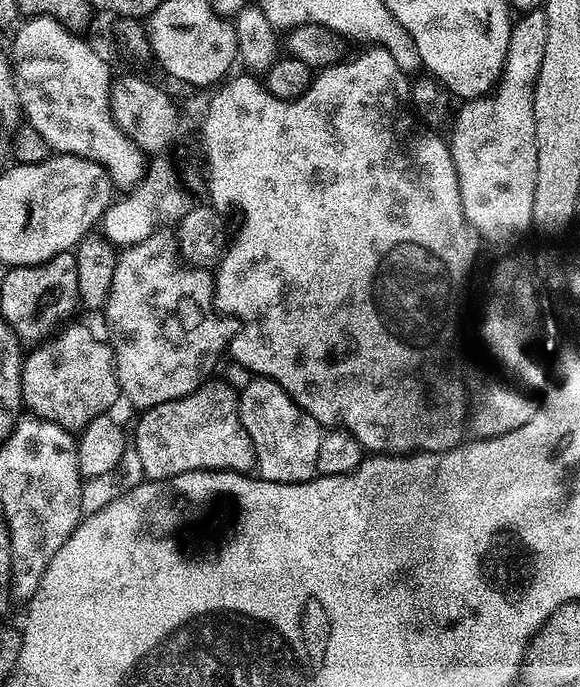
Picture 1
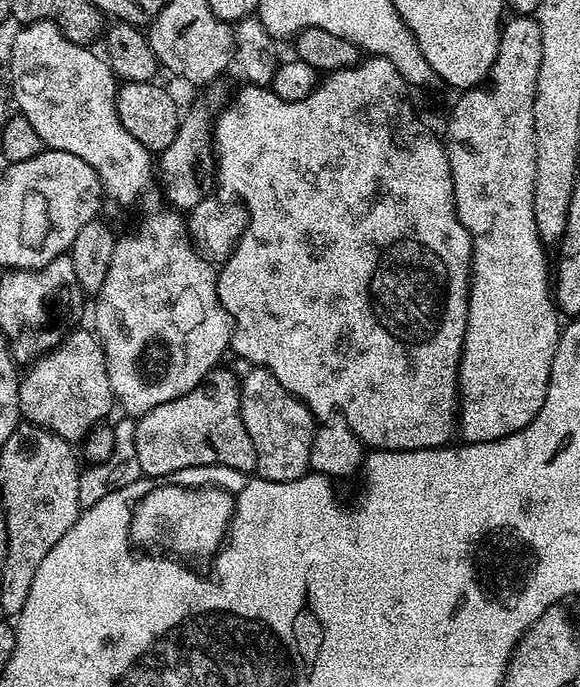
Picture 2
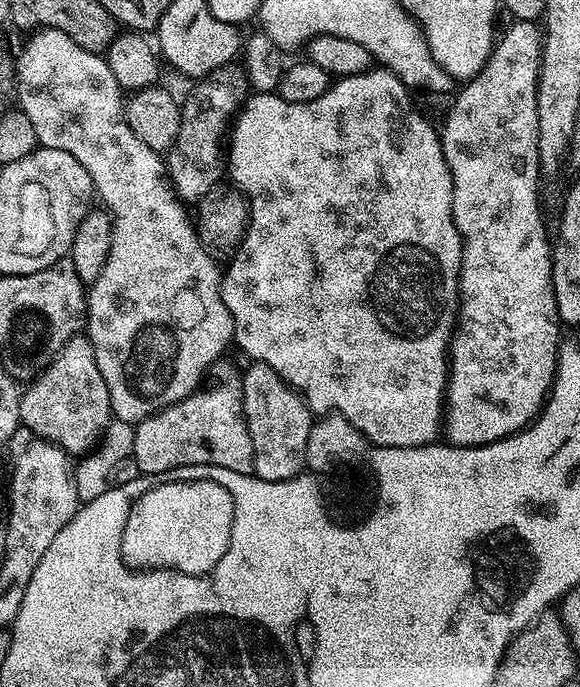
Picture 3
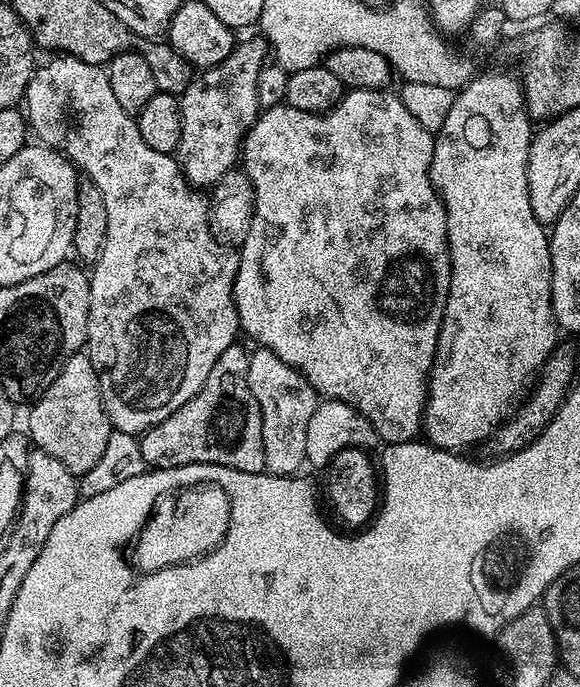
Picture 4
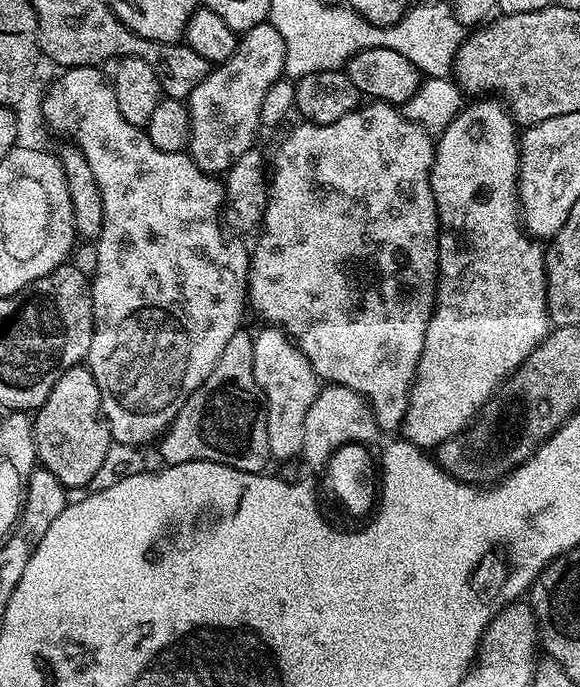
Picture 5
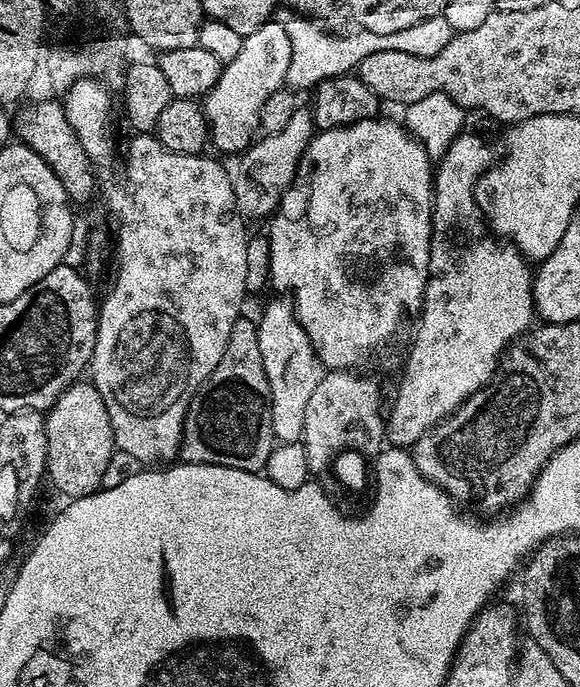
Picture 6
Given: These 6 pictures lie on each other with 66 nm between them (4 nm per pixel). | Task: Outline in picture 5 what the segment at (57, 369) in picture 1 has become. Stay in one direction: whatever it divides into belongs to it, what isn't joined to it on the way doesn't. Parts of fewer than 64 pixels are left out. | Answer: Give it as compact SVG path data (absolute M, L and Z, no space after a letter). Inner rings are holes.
M87 366L66 370L66 374L54 382L54 390L50 390L46 402L35 409L32 429L37 461L50 470L65 488L87 489L105 461L106 452L114 443L112 432L100 408L98 382L94 382L94 374Z

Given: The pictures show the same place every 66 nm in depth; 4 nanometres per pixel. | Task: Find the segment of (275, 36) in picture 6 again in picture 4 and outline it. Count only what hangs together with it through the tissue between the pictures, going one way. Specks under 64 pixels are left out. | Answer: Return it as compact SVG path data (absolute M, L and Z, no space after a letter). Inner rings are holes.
M243 40L231 54L213 68L203 69L179 97L182 138L174 153L184 170L184 177L201 189L215 186L231 168L237 167L242 141L261 111L258 90L259 72L269 59L267 40Z

